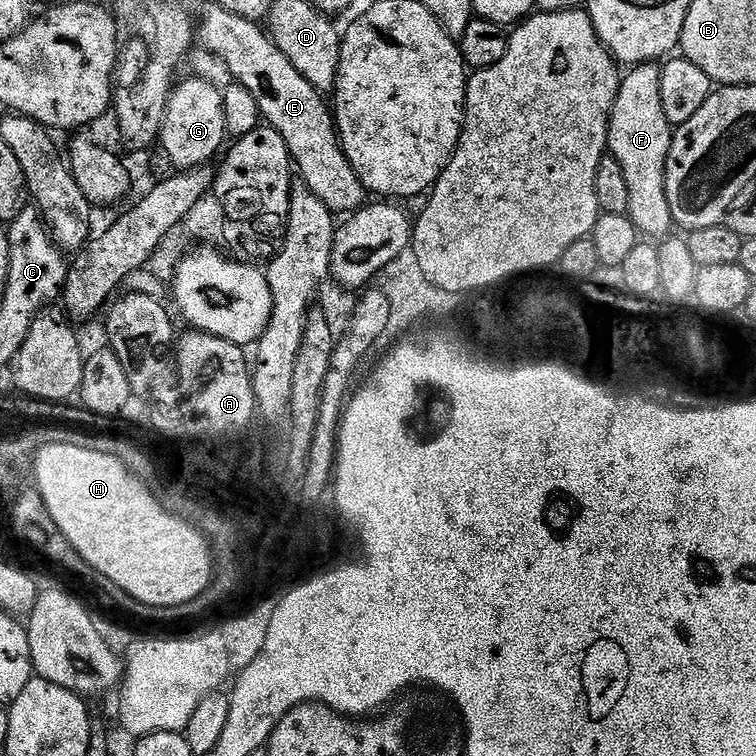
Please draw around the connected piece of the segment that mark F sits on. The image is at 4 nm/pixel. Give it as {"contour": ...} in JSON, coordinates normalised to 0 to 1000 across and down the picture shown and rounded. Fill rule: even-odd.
{"contour":[[[858,82],[854,85],[844,85],[829,91],[828,99],[820,107],[820,118],[817,119],[817,130],[812,132],[812,146],[810,147],[810,155],[804,163],[804,201],[812,209],[817,209],[817,220],[823,220],[823,228],[828,230],[828,246],[833,246],[833,284],[836,292],[841,295],[843,308],[854,311],[857,315],[868,315],[862,312],[873,312],[878,315],[885,311],[884,307],[888,302],[892,302],[892,292],[889,288],[889,279],[886,278],[886,267],[881,262],[881,214],[884,213],[884,205],[886,204],[886,193],[889,192],[889,177],[892,167],[881,156],[881,151],[876,146],[876,124],[873,123],[873,91],[874,86],[868,82]]]}

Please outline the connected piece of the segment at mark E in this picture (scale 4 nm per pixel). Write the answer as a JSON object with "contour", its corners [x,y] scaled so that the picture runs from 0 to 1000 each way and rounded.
{"contour":[[[282,8],[262,32],[262,53],[282,75],[296,79],[300,99],[308,101],[316,115],[331,119],[336,124],[336,135],[341,135],[344,152],[378,188],[386,205],[390,226],[399,237],[401,247],[413,253],[435,279],[470,282],[483,274],[484,250],[472,233],[471,226],[455,206],[450,194],[450,183],[444,172],[440,144],[430,128],[414,111],[368,66],[358,46],[348,36],[344,37],[335,25],[312,21],[296,11]]]}

